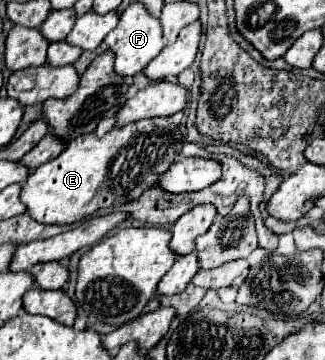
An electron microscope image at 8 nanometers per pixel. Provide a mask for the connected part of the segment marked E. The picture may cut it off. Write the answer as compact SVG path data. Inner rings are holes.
M152 118L152 120L140 120L132 122L122 128L112 128L106 136L98 138L94 132L84 134L76 140L72 140L58 158L46 162L44 166L36 168L26 184L22 186L20 200L26 204L26 212L40 224L72 224L86 220L92 212L100 208L114 208L124 202L136 200L144 190L152 188L160 174L168 170L172 160L182 148L184 140L184 128L176 128L168 122L168 118Z

